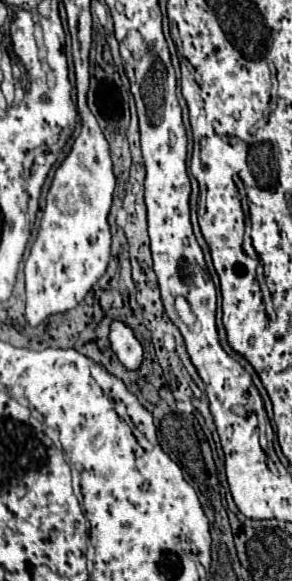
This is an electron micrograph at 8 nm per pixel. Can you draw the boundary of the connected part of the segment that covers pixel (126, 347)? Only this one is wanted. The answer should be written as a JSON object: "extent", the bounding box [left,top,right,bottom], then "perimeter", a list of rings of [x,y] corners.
{"extent":[109,321,143,369],"perimeter":[[[113,321],[109,339],[111,339],[111,349],[117,353],[121,363],[125,363],[129,369],[139,367],[139,363],[143,361],[143,349],[127,325]]]}

